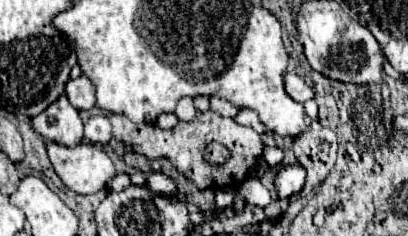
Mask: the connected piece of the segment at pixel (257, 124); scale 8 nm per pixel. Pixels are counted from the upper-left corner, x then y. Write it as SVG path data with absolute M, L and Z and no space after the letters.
M242 109L242 111L236 115L236 121L242 123L242 125L252 127L259 134L271 134L271 131L260 122L256 111L252 111L252 109Z

